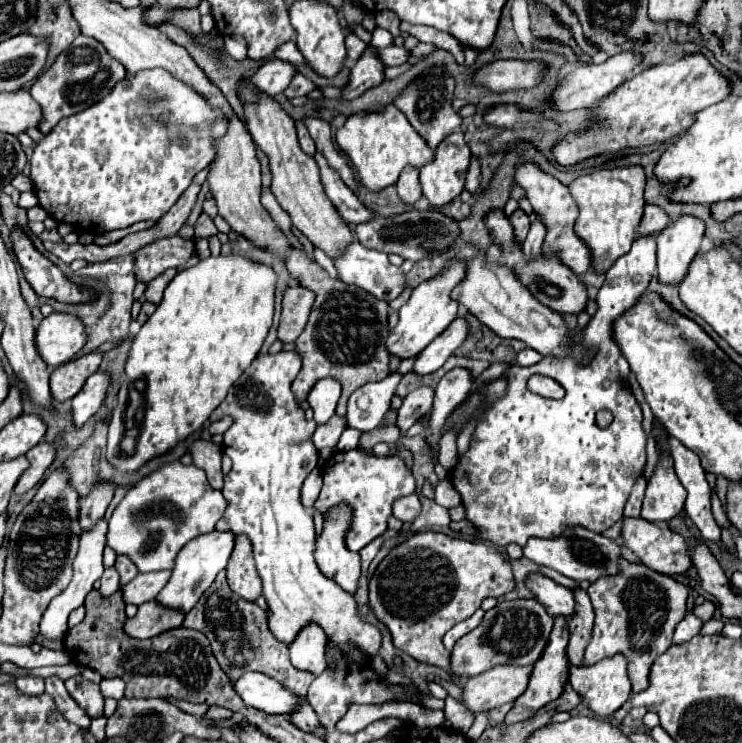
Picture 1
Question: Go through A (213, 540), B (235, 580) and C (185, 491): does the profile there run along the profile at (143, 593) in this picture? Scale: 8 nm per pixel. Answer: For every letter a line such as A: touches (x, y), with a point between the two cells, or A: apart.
A: touches (165, 584)
B: apart
C: touches (154, 571)

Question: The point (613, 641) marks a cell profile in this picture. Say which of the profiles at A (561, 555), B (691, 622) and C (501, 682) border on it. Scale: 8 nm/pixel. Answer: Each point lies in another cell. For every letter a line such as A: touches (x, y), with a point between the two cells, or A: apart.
A: touches (610, 575)
B: touches (676, 626)
C: apart

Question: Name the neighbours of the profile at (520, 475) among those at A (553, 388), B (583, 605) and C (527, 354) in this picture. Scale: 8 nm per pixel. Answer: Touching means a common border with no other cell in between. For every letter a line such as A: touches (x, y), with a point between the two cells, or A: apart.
A: touches (544, 396)
B: apart
C: touches (529, 365)

